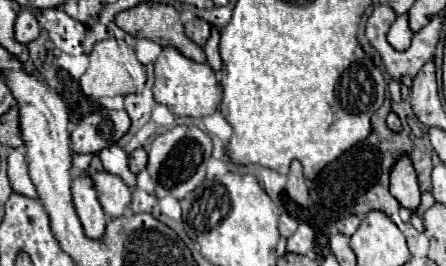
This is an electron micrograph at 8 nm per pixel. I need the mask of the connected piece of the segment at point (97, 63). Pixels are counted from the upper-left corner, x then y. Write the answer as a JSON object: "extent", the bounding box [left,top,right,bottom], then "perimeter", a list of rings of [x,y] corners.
{"extent":[81,40,147,98],"perimeter":[[[101,40],[101,44],[95,44],[91,54],[89,54],[89,66],[85,74],[81,76],[81,90],[89,98],[103,98],[103,96],[127,96],[127,94],[137,94],[143,90],[147,80],[145,66],[137,60],[135,50],[125,42],[125,40]]]}

